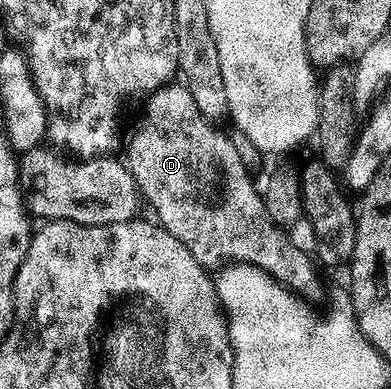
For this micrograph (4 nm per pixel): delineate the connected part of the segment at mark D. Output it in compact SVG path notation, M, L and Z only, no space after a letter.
M173 81L167 87L151 92L146 102L148 108L144 111L145 119L133 133L128 148L127 143L123 148L125 151L122 159L139 194L156 210L155 222L165 227L174 237L178 237L178 241L182 241L182 245L186 245L186 249L190 249L190 253L194 253L196 260L204 267L216 269L229 261L251 263L252 266L268 272L277 283L297 293L305 296L314 294L320 283L316 280L310 255L299 252L288 241L285 232L269 221L261 192L258 187L256 191L251 177L248 176L248 164L242 161L233 140L227 139L222 132L215 131L212 128L215 126L209 119L202 117L202 113L194 105L194 97L183 82Z

